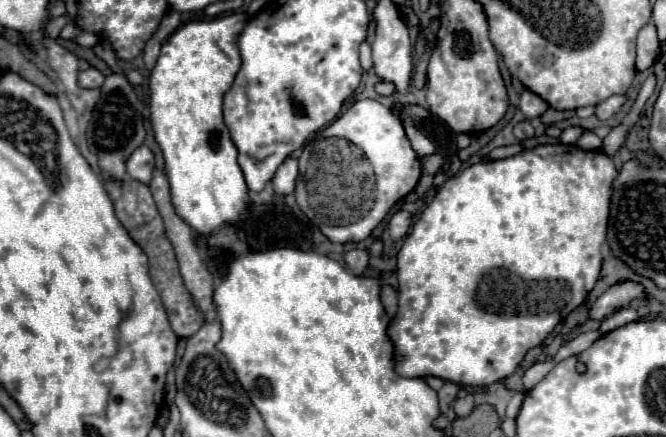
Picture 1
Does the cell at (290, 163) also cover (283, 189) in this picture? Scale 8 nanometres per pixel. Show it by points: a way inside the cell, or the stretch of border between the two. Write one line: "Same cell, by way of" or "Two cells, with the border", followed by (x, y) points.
Same cell, by way of (290, 177)

